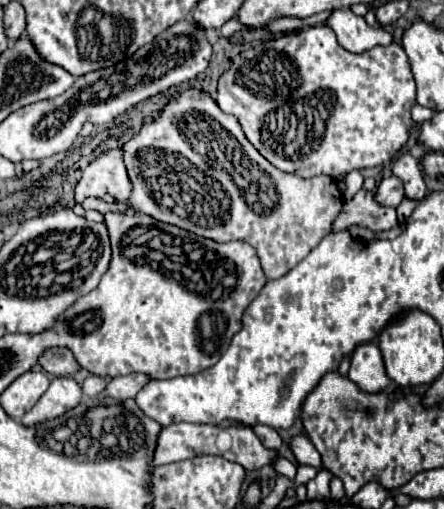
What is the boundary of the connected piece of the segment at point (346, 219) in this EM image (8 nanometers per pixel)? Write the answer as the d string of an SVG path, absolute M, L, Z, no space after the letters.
M359 189L351 201L345 201L339 217L333 223L333 231L343 231L351 225L361 225L371 231L389 231L397 225L397 215L393 207L379 205L373 193Z

